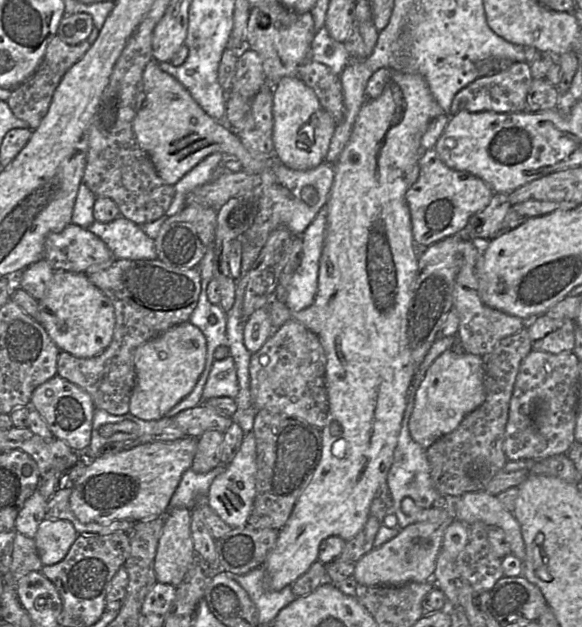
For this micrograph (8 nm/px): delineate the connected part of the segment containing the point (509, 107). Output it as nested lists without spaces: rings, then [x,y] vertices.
[[[526,61],[513,62],[506,69],[492,75],[477,78],[461,89],[451,104],[451,114],[460,111],[472,113],[492,111],[496,113],[515,113],[526,109],[526,96],[532,83],[531,67]]]

